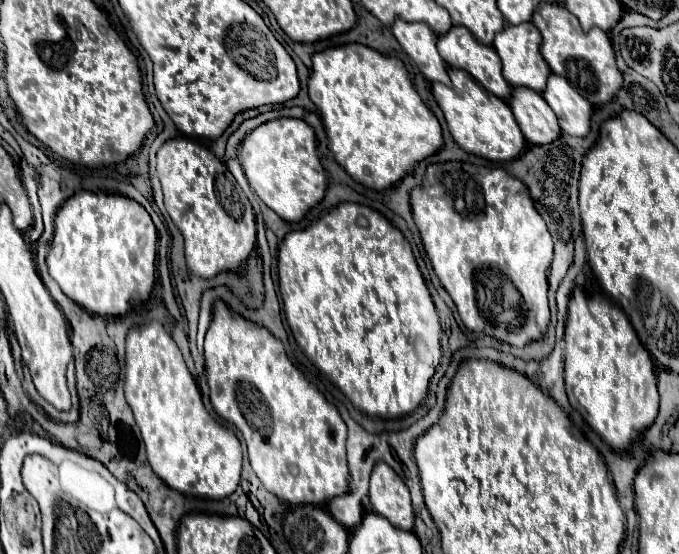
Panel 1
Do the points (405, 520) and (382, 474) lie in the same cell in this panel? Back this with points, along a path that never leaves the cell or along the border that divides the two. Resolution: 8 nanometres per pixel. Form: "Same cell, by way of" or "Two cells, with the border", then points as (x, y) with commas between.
Same cell, by way of (402, 522), (388, 488)

